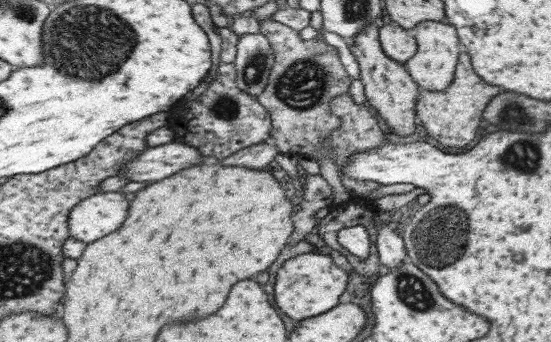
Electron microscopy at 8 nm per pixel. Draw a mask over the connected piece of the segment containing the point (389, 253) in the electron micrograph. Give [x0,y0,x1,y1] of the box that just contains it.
[374,225,407,269]

